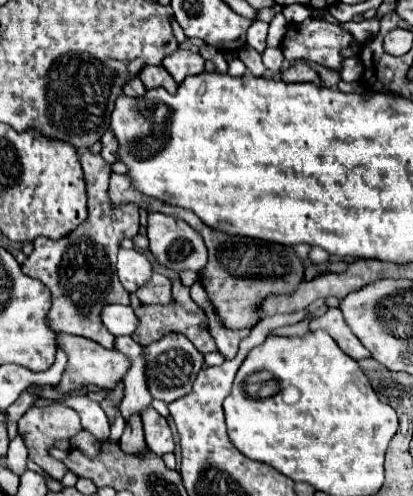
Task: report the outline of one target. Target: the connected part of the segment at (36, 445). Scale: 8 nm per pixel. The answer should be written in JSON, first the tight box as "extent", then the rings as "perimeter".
{"extent":[19,404,81,480],"perimeter":[[[51,404],[51,406],[45,406],[45,408],[29,408],[25,414],[20,418],[19,434],[23,436],[25,440],[25,446],[29,450],[29,460],[33,460],[37,466],[41,466],[49,476],[53,476],[55,480],[61,480],[67,472],[67,466],[55,458],[51,458],[49,450],[55,446],[56,442],[61,439],[70,439],[71,436],[75,436],[77,432],[81,432],[81,422],[79,422],[79,414],[63,404]]]}

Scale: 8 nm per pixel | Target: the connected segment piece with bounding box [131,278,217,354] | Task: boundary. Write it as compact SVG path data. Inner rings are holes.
M179 278L173 280L173 302L169 306L161 306L161 308L137 308L135 310L137 318L139 318L139 326L137 330L133 332L133 340L137 340L137 344L141 346L147 346L155 340L159 340L165 334L176 332L185 334L193 344L195 348L201 352L201 354L209 354L209 352L215 352L217 346L209 334L209 324L207 324L207 318L205 318L205 312L191 300L189 296L189 288L181 284Z

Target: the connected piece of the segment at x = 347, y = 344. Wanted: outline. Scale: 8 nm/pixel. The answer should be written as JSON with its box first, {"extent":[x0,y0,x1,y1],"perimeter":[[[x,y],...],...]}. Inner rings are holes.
{"extent":[309,308,371,360],"perimeter":[[[329,308],[323,316],[313,318],[309,324],[309,330],[325,330],[339,344],[339,348],[345,354],[349,354],[353,360],[363,360],[363,358],[371,356],[369,350],[357,340],[357,336],[353,336],[353,332],[345,324],[345,320],[337,308]]]}

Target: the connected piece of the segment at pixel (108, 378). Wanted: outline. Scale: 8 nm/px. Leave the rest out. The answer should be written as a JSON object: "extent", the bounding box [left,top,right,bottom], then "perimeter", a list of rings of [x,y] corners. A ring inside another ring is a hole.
{"extent":[57,334,129,392],"perimeter":[[[61,334],[61,336],[57,336],[57,342],[63,346],[63,350],[69,356],[67,368],[63,372],[63,380],[57,386],[61,392],[83,388],[85,384],[93,384],[97,388],[113,390],[125,378],[125,372],[129,370],[129,360],[127,360],[125,354],[121,354],[117,350],[107,350],[93,340],[87,340],[87,338],[81,338],[81,336],[71,336],[71,334]]]}

